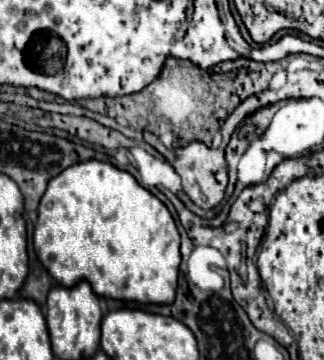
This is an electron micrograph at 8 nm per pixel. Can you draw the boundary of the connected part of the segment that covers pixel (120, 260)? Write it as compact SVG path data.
M78 162L50 180L38 206L34 250L60 284L86 280L96 294L116 300L156 304L174 300L180 268L176 224L154 194L110 162Z

